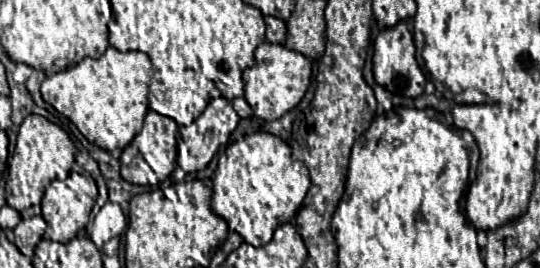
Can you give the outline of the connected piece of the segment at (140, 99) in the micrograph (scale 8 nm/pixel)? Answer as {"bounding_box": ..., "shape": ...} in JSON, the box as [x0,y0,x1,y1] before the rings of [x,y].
{"bounding_box":[41,46,153,152],"shape":[[[109,46],[99,60],[85,58],[81,64],[45,78],[41,94],[43,100],[57,112],[65,114],[89,142],[113,152],[115,148],[123,150],[141,130],[143,118],[149,110],[147,92],[151,76],[153,66],[145,52],[119,52]]]}

